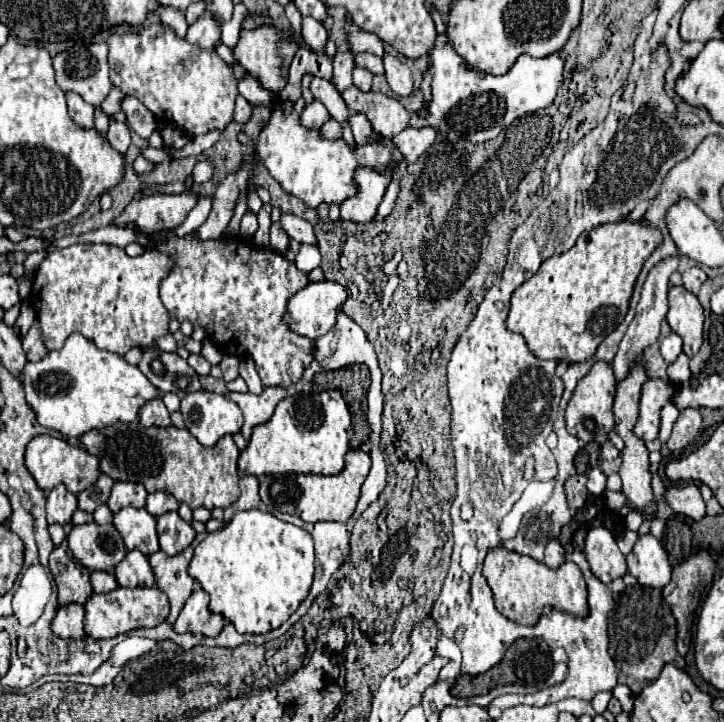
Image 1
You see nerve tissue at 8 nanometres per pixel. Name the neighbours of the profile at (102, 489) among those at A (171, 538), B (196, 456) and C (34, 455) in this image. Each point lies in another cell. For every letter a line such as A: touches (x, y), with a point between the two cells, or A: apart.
A: apart
B: touches (108, 476)
C: touches (89, 485)

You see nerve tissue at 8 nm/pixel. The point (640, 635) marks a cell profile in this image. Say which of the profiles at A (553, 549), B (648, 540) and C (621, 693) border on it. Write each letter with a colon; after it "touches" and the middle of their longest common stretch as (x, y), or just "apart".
A: apart
B: touches (648, 586)
C: touches (627, 687)

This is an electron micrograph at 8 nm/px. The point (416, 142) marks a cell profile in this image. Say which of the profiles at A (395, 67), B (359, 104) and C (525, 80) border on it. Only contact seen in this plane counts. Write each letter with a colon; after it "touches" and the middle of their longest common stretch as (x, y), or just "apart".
A: apart
B: touches (400, 132)
C: touches (425, 127)

